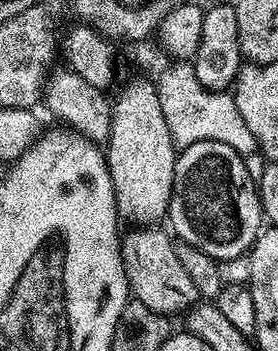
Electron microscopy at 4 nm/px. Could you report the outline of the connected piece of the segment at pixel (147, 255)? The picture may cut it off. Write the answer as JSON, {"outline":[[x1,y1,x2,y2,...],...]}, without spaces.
{"outline":[[159,226,133,228,132,232,124,231,119,241,130,295,154,312,182,313,190,308,200,299,200,294,197,286,193,286,189,274,185,274,185,266,181,266,181,261,177,259,176,241,166,231,163,233]]}

